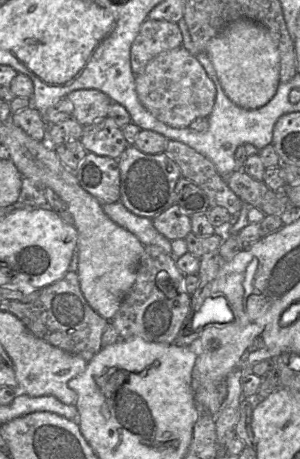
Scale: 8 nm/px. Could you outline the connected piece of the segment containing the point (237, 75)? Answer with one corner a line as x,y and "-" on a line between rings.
241,18
229,23
210,39
207,55
224,92
239,107
261,108
276,94
280,85
280,54
272,34
258,22

